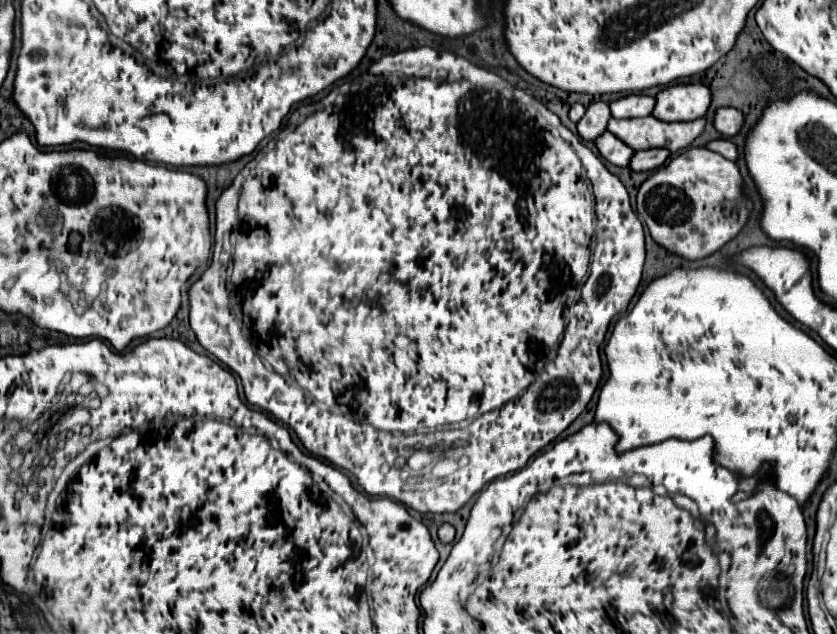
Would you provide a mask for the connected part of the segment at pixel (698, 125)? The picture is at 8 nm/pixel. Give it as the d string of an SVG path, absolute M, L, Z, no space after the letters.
M653 116L645 118L627 118L617 120L611 118L607 130L621 138L633 150L649 150L649 148L665 148L669 152L677 152L687 148L701 132L705 120L697 118L693 122L661 122Z

